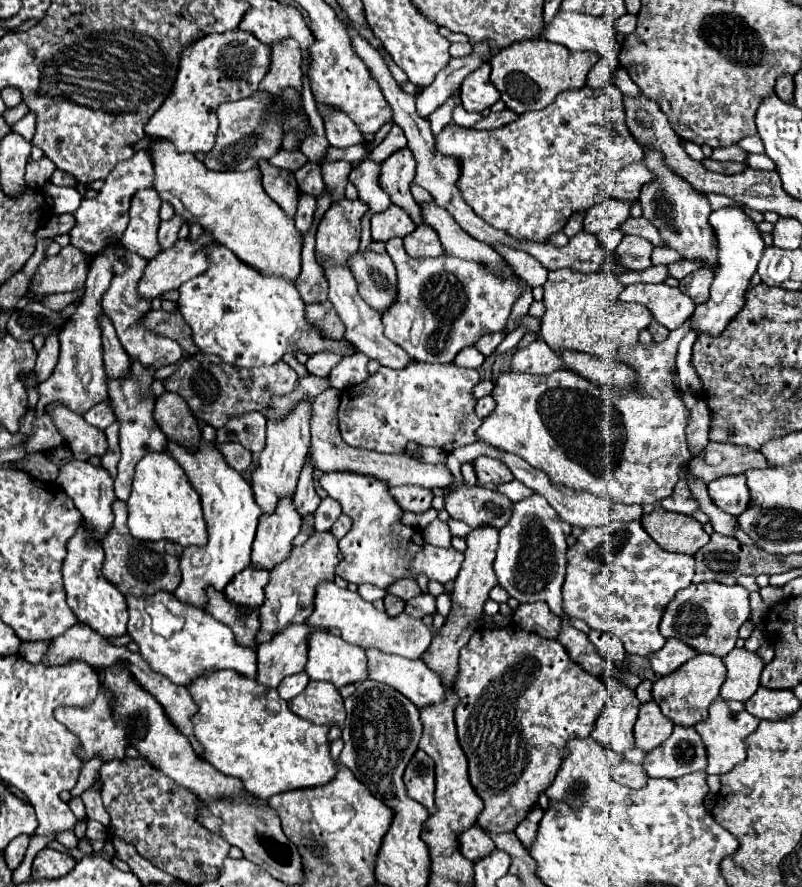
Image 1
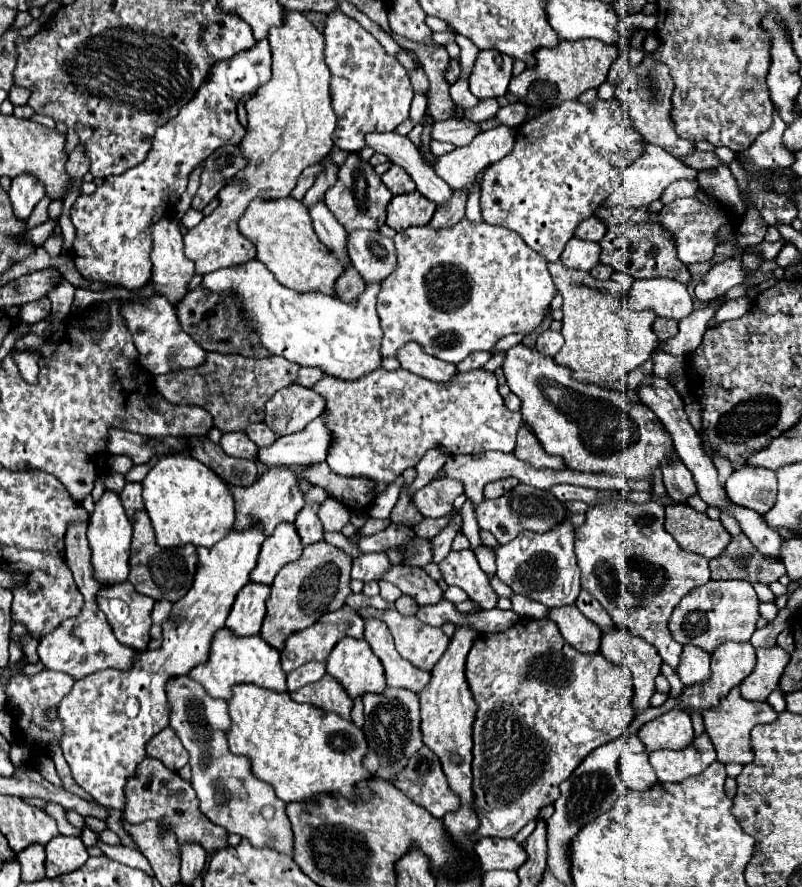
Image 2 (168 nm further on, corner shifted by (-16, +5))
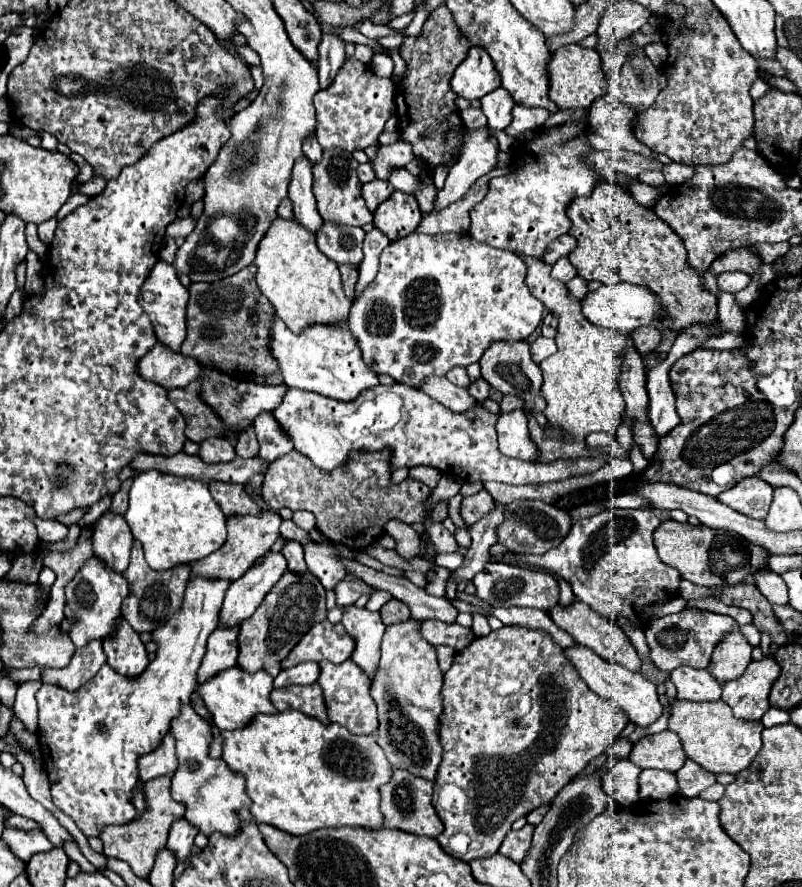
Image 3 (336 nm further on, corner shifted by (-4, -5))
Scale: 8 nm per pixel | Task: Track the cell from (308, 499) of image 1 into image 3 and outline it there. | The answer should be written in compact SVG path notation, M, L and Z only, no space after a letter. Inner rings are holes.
M288 541L282 549L282 555L288 561L288 571L292 573L304 573L306 571L306 563L304 563L304 553L302 553L302 545L296 541Z

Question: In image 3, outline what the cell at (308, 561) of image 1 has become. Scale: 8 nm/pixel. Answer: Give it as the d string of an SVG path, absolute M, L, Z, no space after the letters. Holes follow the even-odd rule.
M284 573L280 581L270 589L270 593L264 597L260 607L254 611L254 615L240 625L238 635L238 663L240 669L248 673L266 671L268 675L276 677L282 671L282 661L288 657L288 653L294 649L294 645L302 639L302 635L318 621L326 619L326 591L322 583L312 579L312 573L304 575L292 575Z

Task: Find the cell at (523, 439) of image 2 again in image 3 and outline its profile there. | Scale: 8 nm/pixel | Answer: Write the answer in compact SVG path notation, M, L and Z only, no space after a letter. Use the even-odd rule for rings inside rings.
M522 409L500 413L496 421L496 433L498 433L500 451L504 455L534 463L538 451L536 451L536 445L528 437L528 419Z

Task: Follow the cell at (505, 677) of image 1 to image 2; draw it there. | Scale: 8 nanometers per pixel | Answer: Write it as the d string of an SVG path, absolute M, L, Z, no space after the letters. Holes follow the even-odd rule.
M522 619L518 625L512 625L504 633L482 633L474 641L474 645L468 653L466 677L468 677L468 685L472 689L474 701L478 705L478 713L476 713L476 721L474 721L474 749L472 749L472 753L474 753L474 761L472 761L474 785L472 785L472 789L478 799L476 807L478 807L478 815L480 815L480 829L472 835L474 841L478 841L482 837L514 837L528 821L538 819L542 807L546 807L558 799L560 783L570 777L570 773L582 763L582 759L596 747L620 737L634 719L634 709L630 703L632 695L634 695L634 685L630 679L630 671L626 667L618 667L618 665L606 661L600 653L576 651L572 645L568 645L564 641L556 623L550 619Z

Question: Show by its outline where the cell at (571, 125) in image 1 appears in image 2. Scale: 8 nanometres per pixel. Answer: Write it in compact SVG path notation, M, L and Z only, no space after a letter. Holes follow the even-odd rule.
M596 99L592 103L564 101L560 107L538 113L534 119L520 125L512 153L490 165L482 175L482 217L490 225L500 225L516 231L528 247L540 253L546 261L558 261L564 245L574 237L580 221L594 215L596 207L612 193L612 181L642 153L644 139L632 129L622 103L612 99Z

